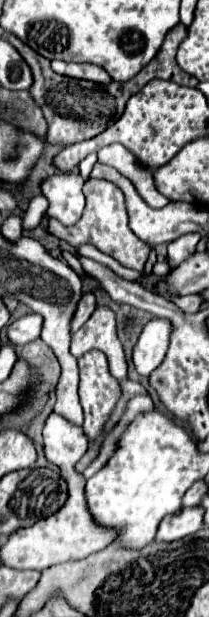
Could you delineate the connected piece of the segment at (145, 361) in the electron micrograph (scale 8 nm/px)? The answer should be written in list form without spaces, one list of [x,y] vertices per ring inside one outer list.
[[[154,318],[144,326],[144,330],[134,346],[134,354],[132,354],[138,374],[148,376],[164,360],[164,354],[168,350],[168,336],[170,336],[168,320]]]

